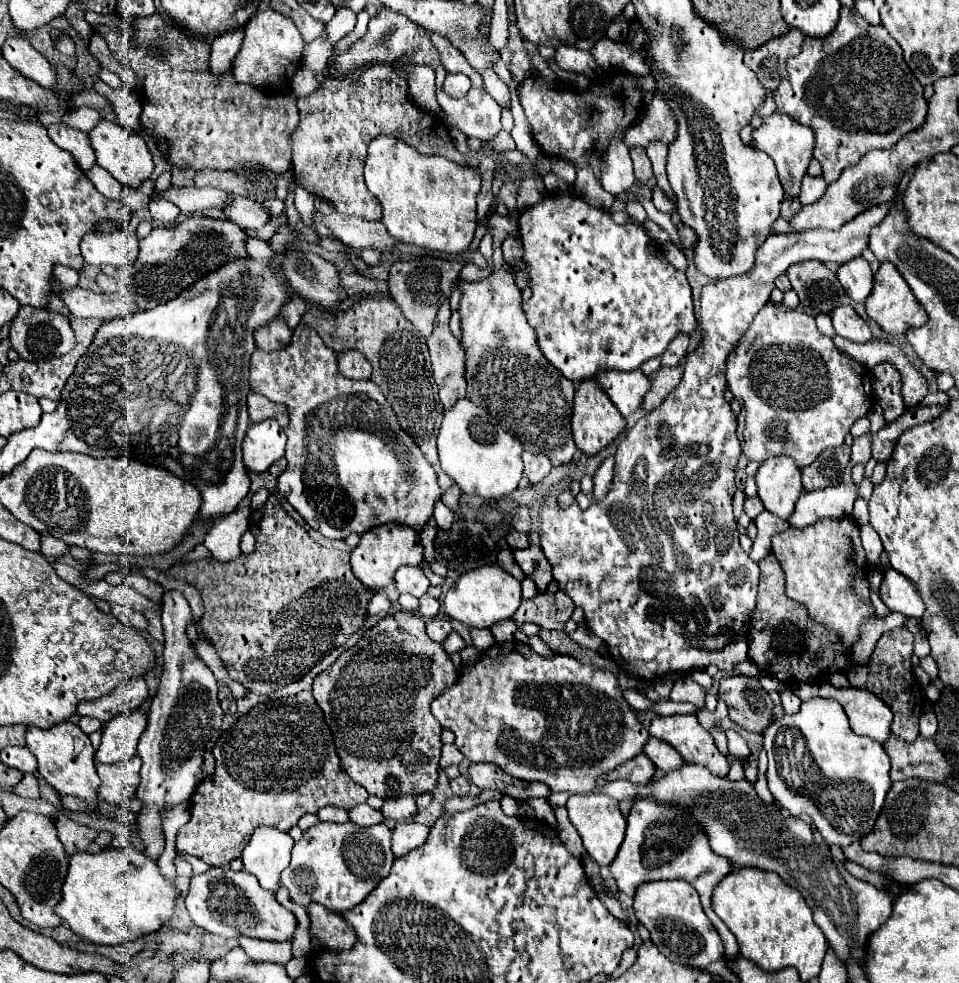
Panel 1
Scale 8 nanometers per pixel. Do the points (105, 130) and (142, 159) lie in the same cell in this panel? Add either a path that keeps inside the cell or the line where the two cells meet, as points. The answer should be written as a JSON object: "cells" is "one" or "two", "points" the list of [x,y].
{"cells":"one","points":[[124,146]]}

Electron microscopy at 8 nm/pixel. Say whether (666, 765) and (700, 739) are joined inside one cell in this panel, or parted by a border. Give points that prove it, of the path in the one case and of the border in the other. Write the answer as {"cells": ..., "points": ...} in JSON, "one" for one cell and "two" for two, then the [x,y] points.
{"cells":"two","points":[[650,736],[657,737],[657,739],[665,741],[673,749],[676,749],[684,762]]}

